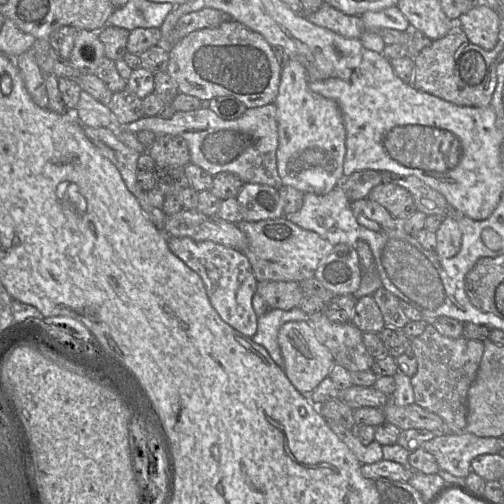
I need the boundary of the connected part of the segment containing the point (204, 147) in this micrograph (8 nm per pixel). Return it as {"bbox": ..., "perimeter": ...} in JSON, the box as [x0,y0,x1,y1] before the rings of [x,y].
{"bbox":[118,103,282,189],"perimeter":[[[275,103],[256,108],[247,108],[242,116],[224,120],[210,108],[193,111],[177,111],[169,118],[159,116],[142,117],[134,122],[118,125],[118,131],[138,133],[149,130],[160,135],[174,135],[184,138],[190,152],[190,162],[212,176],[220,172],[236,174],[243,183],[258,183],[279,189],[282,180],[277,170],[278,148],[277,107]]]}

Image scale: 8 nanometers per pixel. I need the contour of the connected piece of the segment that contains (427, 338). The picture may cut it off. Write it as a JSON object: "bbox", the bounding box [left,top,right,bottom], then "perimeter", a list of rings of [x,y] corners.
{"bbox":[411,323,484,433],"perimeter":[[[431,323],[421,335],[411,339],[411,350],[417,359],[417,372],[411,377],[414,402],[441,417],[448,433],[466,431],[468,392],[476,379],[484,349],[483,341],[444,336]]]}

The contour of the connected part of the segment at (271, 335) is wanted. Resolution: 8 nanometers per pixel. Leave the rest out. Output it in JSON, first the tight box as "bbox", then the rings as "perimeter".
{"bbox":[251,307,309,369],"perimeter":[[[296,307],[285,311],[281,309],[269,309],[258,317],[257,329],[251,339],[263,346],[273,361],[283,369],[284,361],[278,343],[280,327],[289,321],[309,321],[309,315]]]}

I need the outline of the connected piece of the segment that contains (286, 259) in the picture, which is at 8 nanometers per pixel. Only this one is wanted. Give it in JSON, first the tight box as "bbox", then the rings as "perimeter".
{"bbox":[236,216,333,283],"perimeter":[[[286,216],[256,222],[241,220],[236,225],[247,237],[248,246],[244,253],[258,282],[268,280],[300,283],[312,278],[320,262],[333,248],[326,239],[315,232],[300,228]]]}

